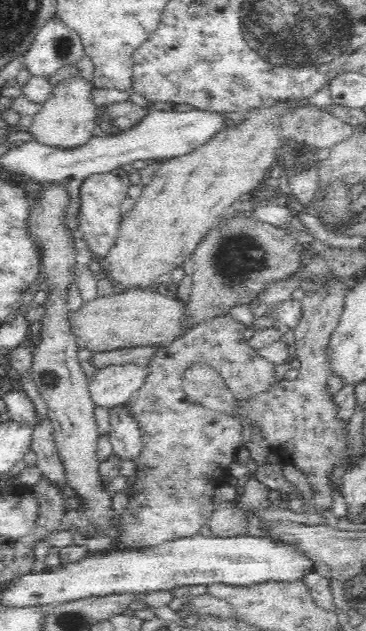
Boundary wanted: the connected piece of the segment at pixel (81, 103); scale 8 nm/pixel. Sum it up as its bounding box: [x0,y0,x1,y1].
[27,74,100,149]

